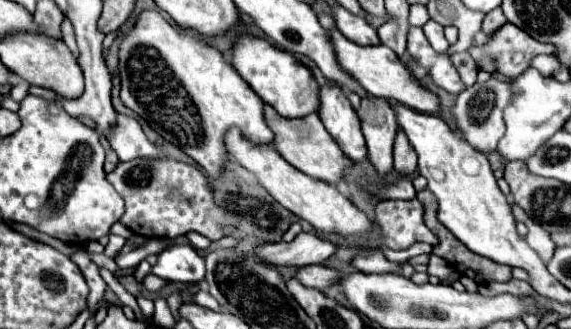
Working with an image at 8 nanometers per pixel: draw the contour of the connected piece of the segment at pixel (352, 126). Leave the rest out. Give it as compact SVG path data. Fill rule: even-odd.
M332 84L320 88L320 120L352 162L364 162L368 156L360 118L344 92Z

